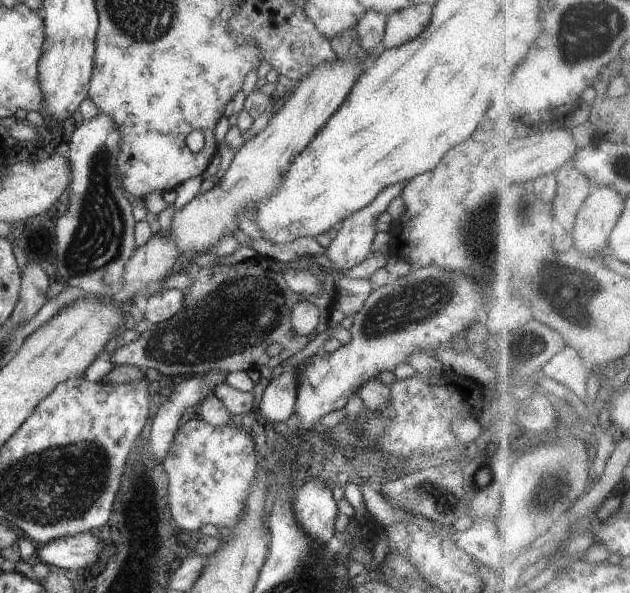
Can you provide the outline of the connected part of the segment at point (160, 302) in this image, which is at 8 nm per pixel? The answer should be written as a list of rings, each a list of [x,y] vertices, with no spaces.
[[[182,289],[162,290],[150,296],[146,304],[145,318],[149,324],[161,323],[172,318],[183,307],[185,301]]]

